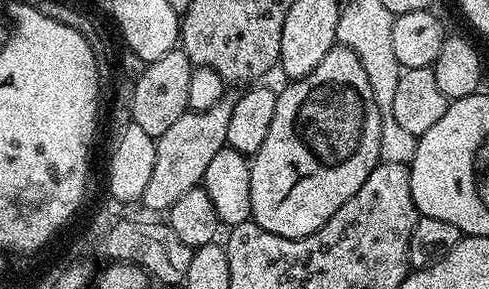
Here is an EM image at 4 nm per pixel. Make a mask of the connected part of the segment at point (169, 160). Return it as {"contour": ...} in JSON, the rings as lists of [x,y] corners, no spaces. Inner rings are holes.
{"contour":[[[224,98],[211,106],[205,112],[187,111],[172,124],[166,132],[156,137],[155,166],[151,169],[151,179],[147,181],[147,190],[143,190],[139,204],[146,208],[146,213],[168,213],[169,207],[187,190],[198,187],[207,174],[207,166],[211,158],[226,147],[227,126],[231,123],[233,100]]]}

